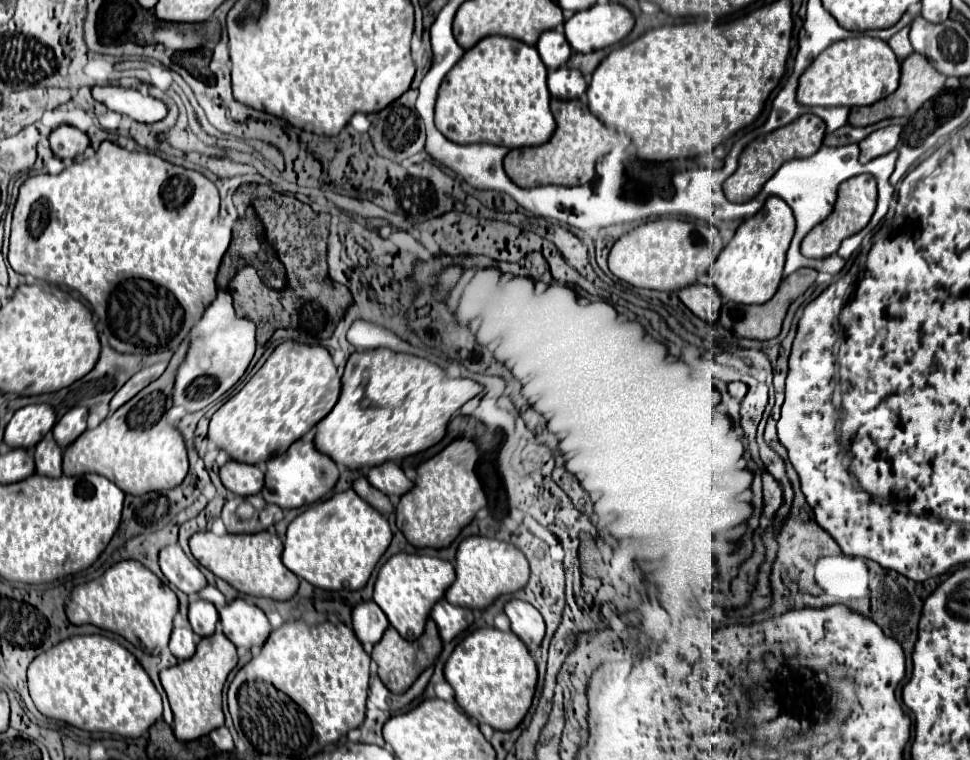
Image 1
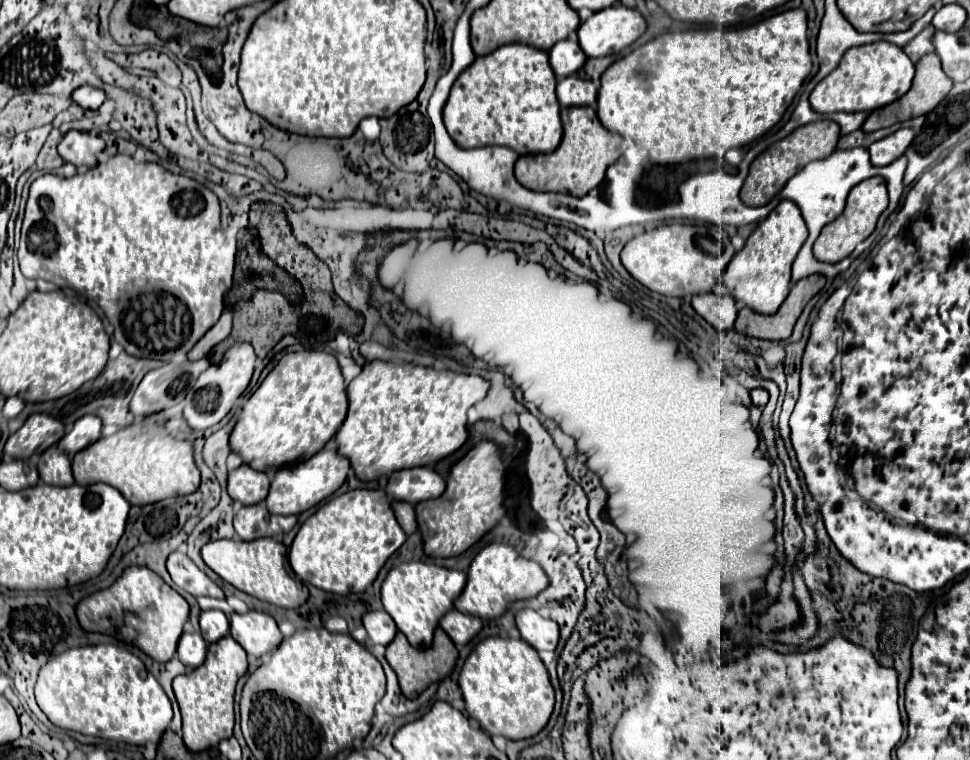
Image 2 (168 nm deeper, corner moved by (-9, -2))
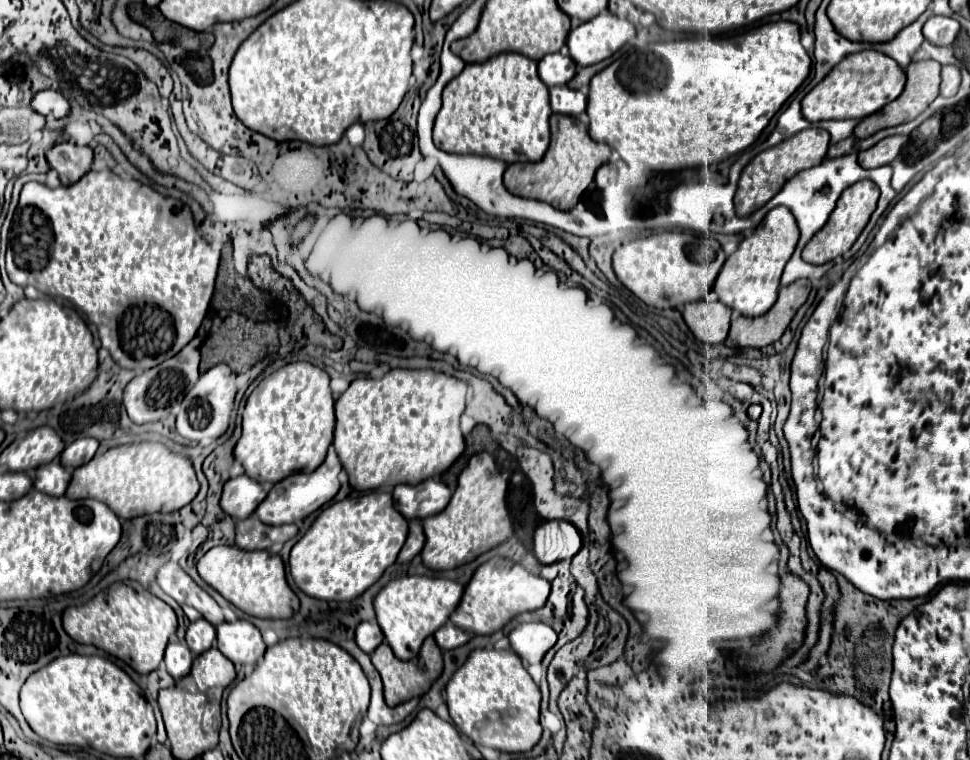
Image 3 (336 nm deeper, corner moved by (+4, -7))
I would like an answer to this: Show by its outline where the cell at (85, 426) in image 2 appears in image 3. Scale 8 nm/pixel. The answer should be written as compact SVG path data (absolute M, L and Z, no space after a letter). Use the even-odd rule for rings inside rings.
M79 438L61 452L61 464L65 468L79 468L97 454L99 442L95 438Z

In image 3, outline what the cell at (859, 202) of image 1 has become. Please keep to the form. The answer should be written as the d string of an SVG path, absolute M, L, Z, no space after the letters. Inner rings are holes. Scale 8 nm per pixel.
M863 180L863 182L857 182L857 184L849 186L841 194L841 198L837 200L837 206L831 212L827 224L803 248L803 260L811 262L811 264L825 264L825 262L831 262L837 256L845 254L855 244L855 240L859 238L861 230L865 228L865 224L869 222L871 214L875 212L877 200L879 200L879 188L871 180Z

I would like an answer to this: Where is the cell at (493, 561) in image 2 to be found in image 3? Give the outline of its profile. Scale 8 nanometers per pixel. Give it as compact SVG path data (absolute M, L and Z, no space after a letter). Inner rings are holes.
M493 558L477 568L471 582L465 588L459 608L451 614L451 622L457 628L463 628L469 634L489 636L501 630L507 622L523 612L533 612L547 602L551 584L537 574L531 574L521 564L515 564L509 558Z

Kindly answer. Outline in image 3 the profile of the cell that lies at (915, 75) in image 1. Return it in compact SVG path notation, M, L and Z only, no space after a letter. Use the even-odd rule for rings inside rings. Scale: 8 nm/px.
M923 60L923 62L911 62L905 70L907 74L907 84L903 90L903 96L899 96L895 102L887 104L887 108L883 108L883 112L877 112L875 116L867 116L867 120L861 120L855 128L855 138L863 140L869 138L871 134L875 134L877 130L889 128L889 126L897 126L897 124L905 124L911 122L913 118L917 118L921 112L927 110L927 106L939 96L939 82L941 82L941 64L935 60Z

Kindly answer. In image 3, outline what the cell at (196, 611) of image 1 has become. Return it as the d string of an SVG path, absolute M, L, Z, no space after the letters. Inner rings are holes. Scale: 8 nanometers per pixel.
M205 618L191 622L191 626L187 628L187 646L191 648L193 654L209 650L213 646L213 640L215 640L215 628Z

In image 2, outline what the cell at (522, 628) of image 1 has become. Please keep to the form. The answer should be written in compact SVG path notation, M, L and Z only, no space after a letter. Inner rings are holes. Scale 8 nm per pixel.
M522 609L516 613L516 625L526 643L536 651L554 651L558 643L558 625L550 619L544 619L538 611Z

